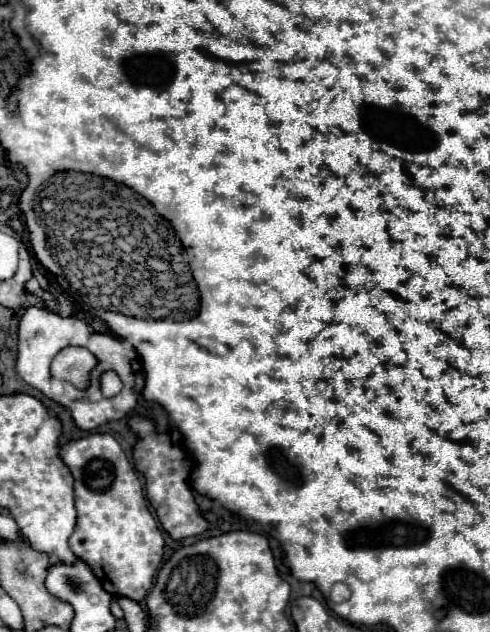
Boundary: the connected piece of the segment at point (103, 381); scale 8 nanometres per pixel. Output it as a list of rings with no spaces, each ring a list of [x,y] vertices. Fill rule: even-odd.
[[[106,371],[100,377],[100,391],[104,397],[114,397],[116,393],[120,393],[122,389],[120,377],[114,371]]]

